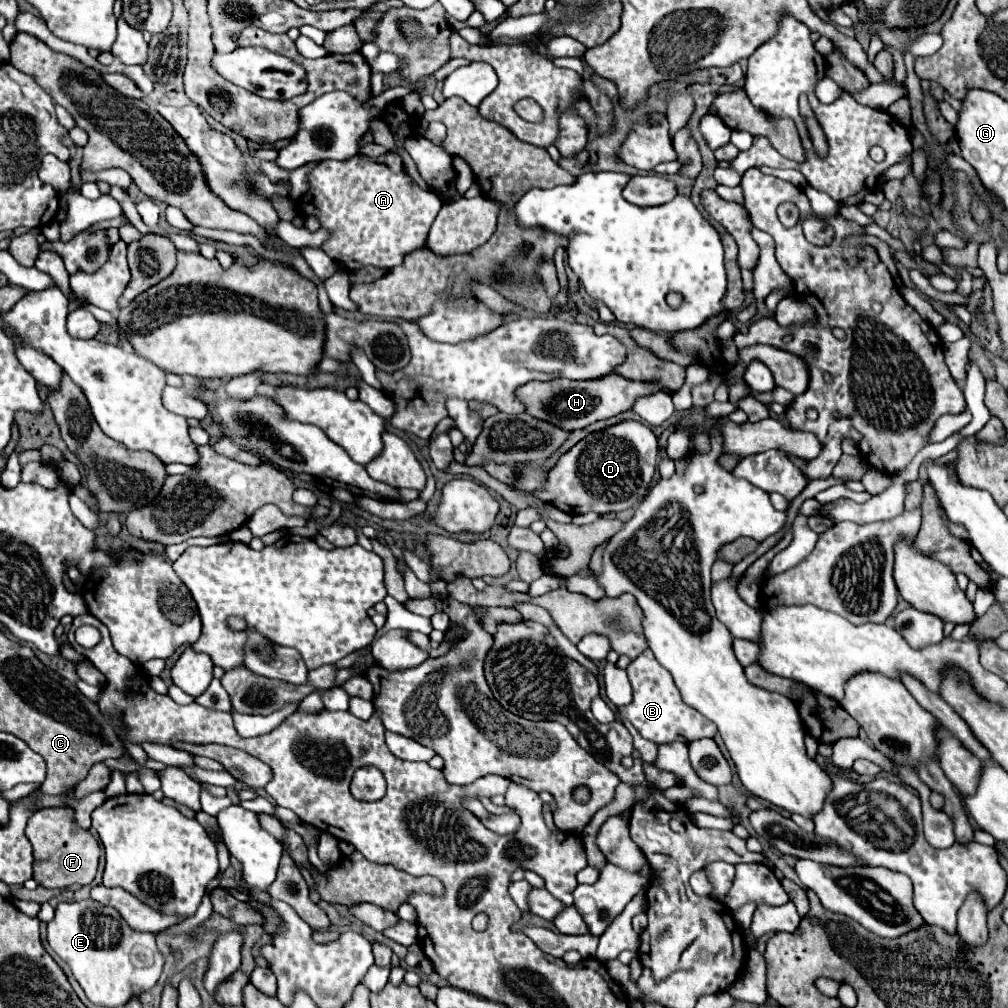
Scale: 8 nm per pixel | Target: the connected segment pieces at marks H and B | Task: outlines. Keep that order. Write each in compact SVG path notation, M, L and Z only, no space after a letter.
M608 373L608 377L600 377L600 381L572 381L572 379L556 379L556 381L530 381L516 389L516 397L524 401L524 411L536 419L548 421L552 425L560 425L560 429L582 429L594 421L624 413L632 409L636 397L650 395L654 391L668 391L660 385L628 381L616 373Z
M646 649L640 653L630 665L628 665L628 679L634 689L632 701L626 705L626 709L620 709L620 715L628 719L642 737L654 741L654 743L672 743L672 741L696 741L702 737L714 737L716 725L708 721L702 713L696 713L690 705L684 705L680 691L676 689L672 675L656 661L654 653Z

